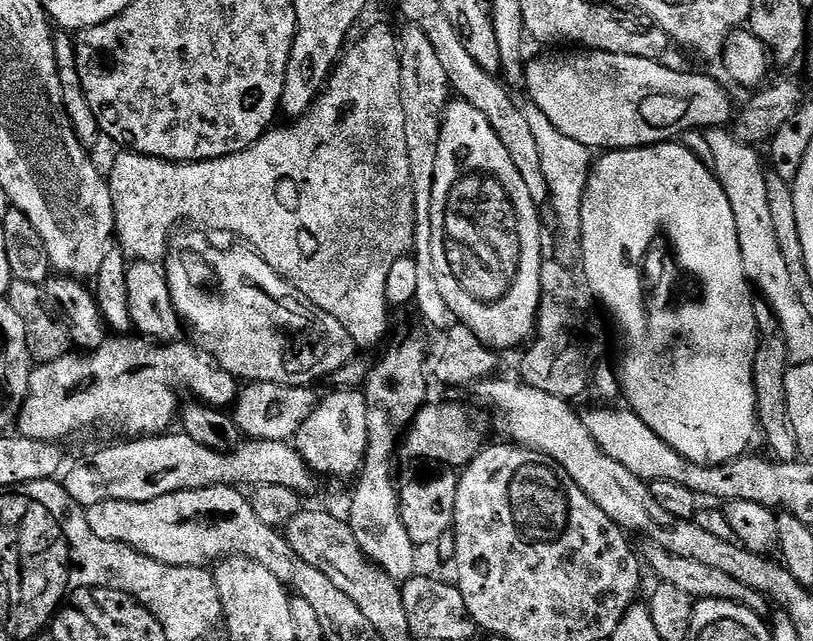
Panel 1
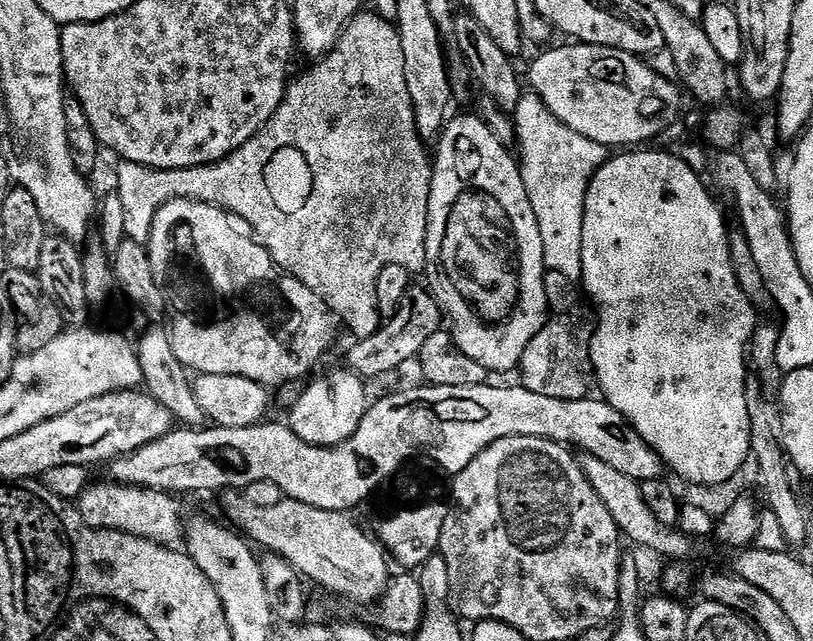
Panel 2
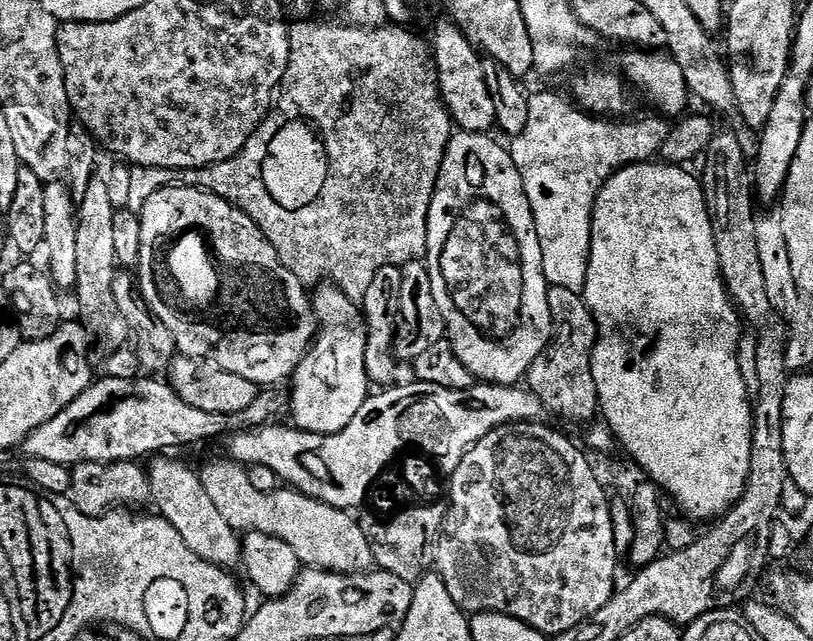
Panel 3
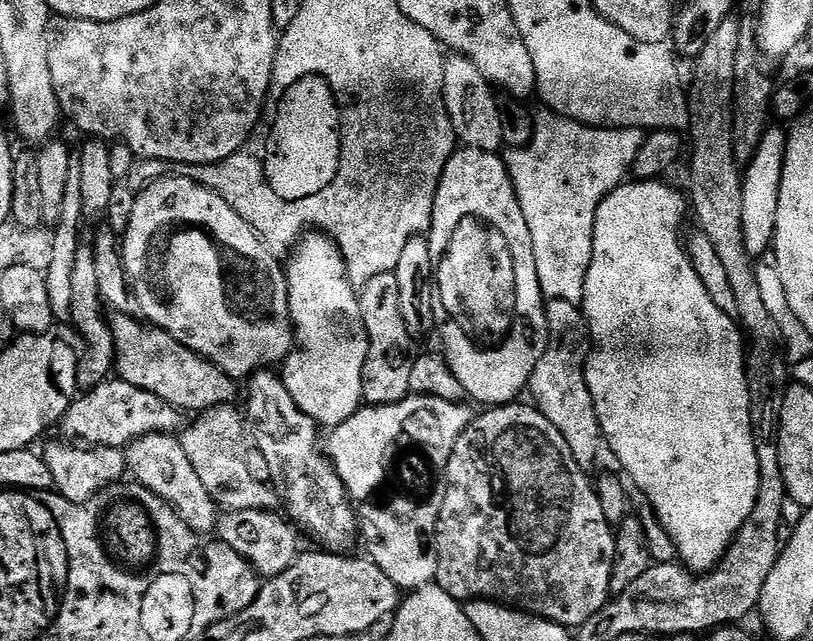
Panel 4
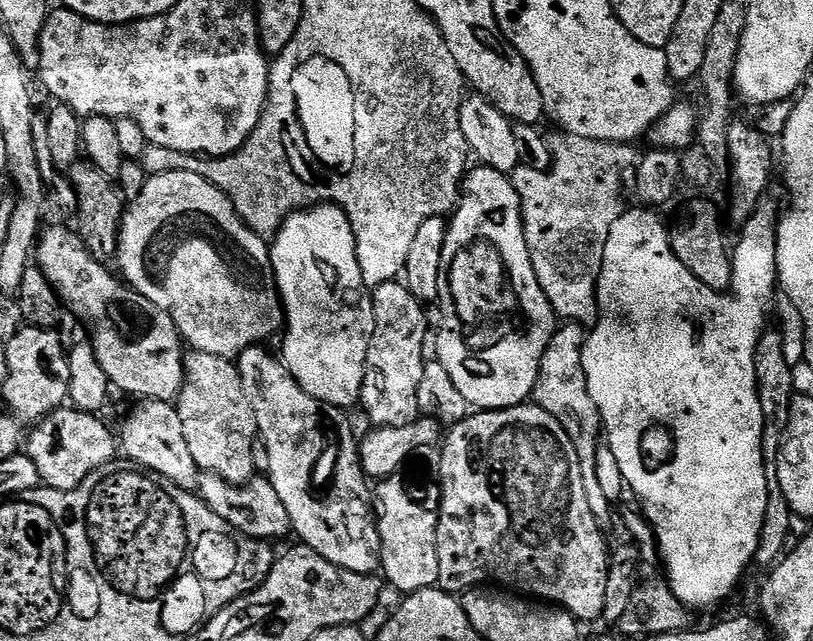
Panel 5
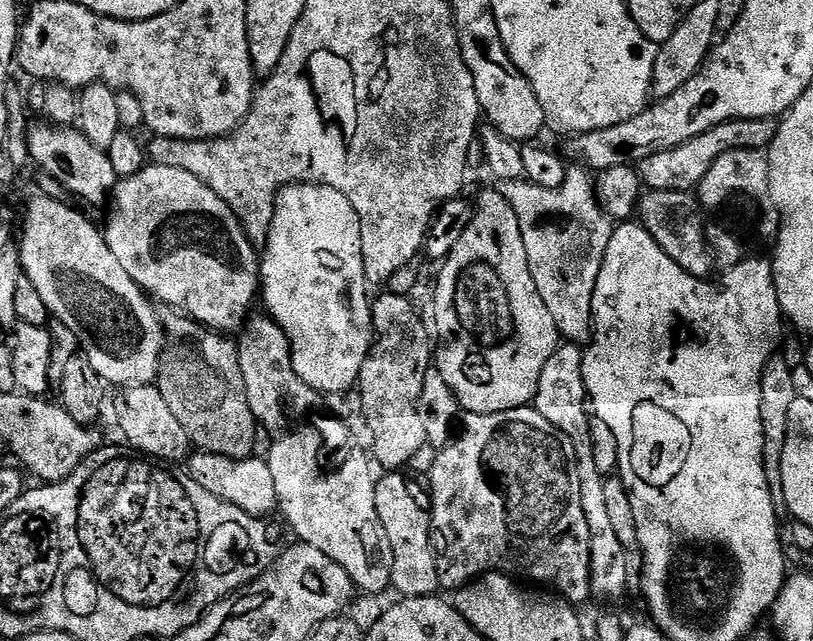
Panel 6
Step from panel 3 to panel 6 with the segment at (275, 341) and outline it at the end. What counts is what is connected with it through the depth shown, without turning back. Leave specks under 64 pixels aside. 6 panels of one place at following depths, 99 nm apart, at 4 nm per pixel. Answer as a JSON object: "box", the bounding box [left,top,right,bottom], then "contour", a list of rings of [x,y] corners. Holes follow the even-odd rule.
{"box":[103,163,262,334],"contour":[[[149,163],[140,173],[117,183],[111,204],[108,228],[103,229],[104,241],[110,250],[114,250],[114,258],[122,262],[126,274],[134,278],[139,288],[153,301],[161,300],[168,304],[164,306],[179,310],[214,332],[232,334],[232,331],[243,329],[253,311],[252,303],[255,300],[257,303],[262,292],[261,257],[258,249],[248,241],[234,210],[230,210],[230,206],[226,206],[226,202],[222,202],[206,182],[198,182],[198,178],[186,174],[186,170]]]}

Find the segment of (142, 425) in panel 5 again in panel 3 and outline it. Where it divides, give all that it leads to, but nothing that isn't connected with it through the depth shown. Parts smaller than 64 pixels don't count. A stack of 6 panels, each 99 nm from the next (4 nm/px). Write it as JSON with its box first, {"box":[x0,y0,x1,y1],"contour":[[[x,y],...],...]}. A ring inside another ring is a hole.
{"box":[147,454,242,570],"contour":[[[160,454],[147,465],[148,484],[152,488],[152,500],[157,504],[159,515],[168,520],[178,534],[182,534],[182,542],[198,554],[208,564],[216,564],[225,570],[232,570],[242,560],[241,537],[222,518],[220,511],[214,507],[210,494],[206,494],[206,486],[202,486],[200,473],[194,467],[183,464],[180,460],[171,460],[171,455]]]}

